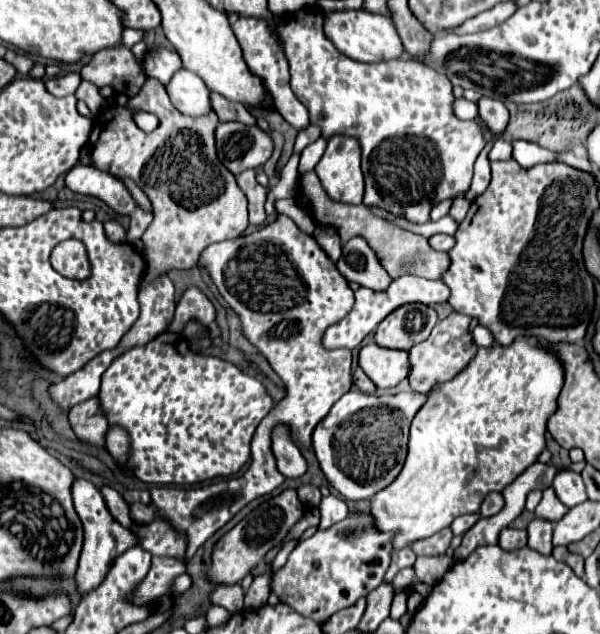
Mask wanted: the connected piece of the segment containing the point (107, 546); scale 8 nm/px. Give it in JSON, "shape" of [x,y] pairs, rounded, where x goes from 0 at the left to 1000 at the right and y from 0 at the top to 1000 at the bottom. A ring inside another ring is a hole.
{"shape":[[[125,756],[122,768],[118,768],[118,781],[122,781],[125,806],[135,815],[138,834],[142,834],[142,853],[138,853],[138,869],[135,869],[135,882],[132,882],[132,897],[125,904],[132,932],[135,932],[135,938],[142,938],[152,929],[158,929],[158,926],[168,923],[168,916],[175,913],[175,904],[182,901],[188,882],[195,882],[215,863],[228,860],[228,847],[212,831],[198,828],[185,815],[168,774],[152,759],[145,759],[145,756]]]}

